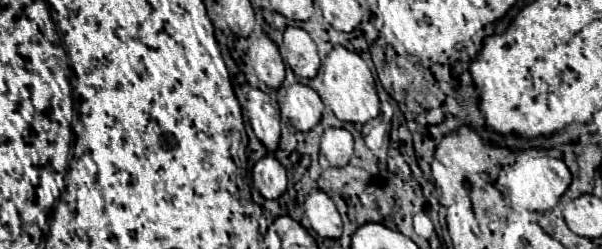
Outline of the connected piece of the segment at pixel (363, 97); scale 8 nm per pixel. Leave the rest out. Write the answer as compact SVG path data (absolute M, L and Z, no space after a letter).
M333 48L323 64L323 102L333 110L333 114L351 124L365 124L379 116L379 96L371 68L367 62L345 48Z

